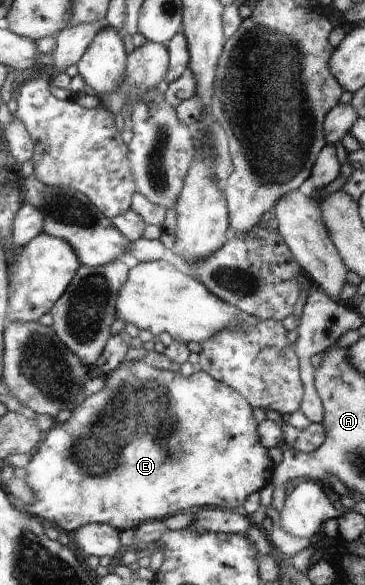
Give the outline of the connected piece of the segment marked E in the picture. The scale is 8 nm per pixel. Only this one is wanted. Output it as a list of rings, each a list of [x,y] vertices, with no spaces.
[[[142,361],[131,362],[128,366],[120,365],[114,372],[105,376],[104,388],[96,394],[86,397],[71,410],[71,416],[65,422],[54,424],[48,432],[48,438],[44,438],[44,444],[40,450],[34,454],[25,466],[26,475],[24,480],[34,492],[34,502],[26,504],[22,508],[28,510],[28,514],[40,518],[46,524],[55,526],[61,532],[76,532],[84,525],[96,522],[96,524],[107,524],[115,527],[116,530],[132,530],[156,518],[166,519],[168,516],[176,515],[176,512],[188,508],[201,508],[202,506],[216,506],[228,510],[228,508],[238,508],[244,504],[246,496],[252,492],[258,492],[270,482],[272,478],[272,460],[268,456],[268,448],[262,444],[259,432],[256,432],[256,420],[252,414],[251,403],[247,401],[232,387],[226,386],[223,382],[212,378],[211,374],[197,369],[194,374],[184,378],[180,371],[172,372],[160,370],[159,368],[148,366]]]

